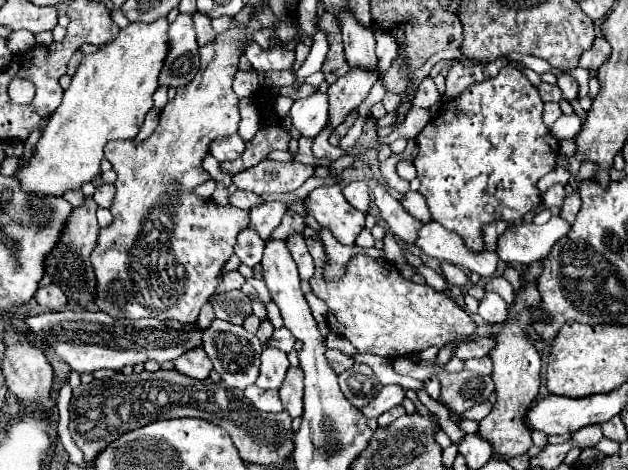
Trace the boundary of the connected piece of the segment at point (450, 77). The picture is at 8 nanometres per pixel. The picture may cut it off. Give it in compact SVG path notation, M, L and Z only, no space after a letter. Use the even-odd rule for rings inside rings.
M497 58L489 64L477 64L477 66L465 66L461 62L453 62L449 72L447 72L447 90L445 90L445 98L455 98L459 96L467 86L475 84L475 82L483 82L489 78L495 78L499 74L499 70L503 66L507 66L509 60L507 58Z

